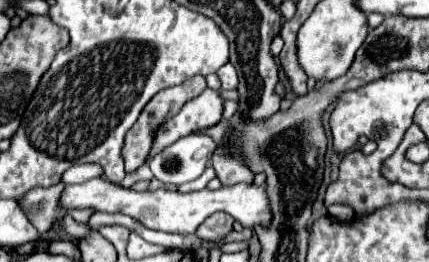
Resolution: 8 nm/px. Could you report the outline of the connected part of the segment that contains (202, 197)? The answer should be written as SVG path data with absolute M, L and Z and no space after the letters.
M94 178L82 184L66 186L58 206L66 212L70 210L100 210L100 212L122 212L128 214L136 220L140 220L144 226L152 230L164 230L164 232L176 232L176 234L194 234L196 228L214 212L226 212L230 214L236 222L240 222L244 228L256 228L262 226L266 228L268 222L272 220L272 208L270 208L270 198L266 194L266 186L258 186L254 182L250 184L234 184L234 186L224 186L220 190L200 190L200 192L190 192L190 194L180 194L176 190L154 190L154 192L134 192L128 188L120 188L112 182Z

